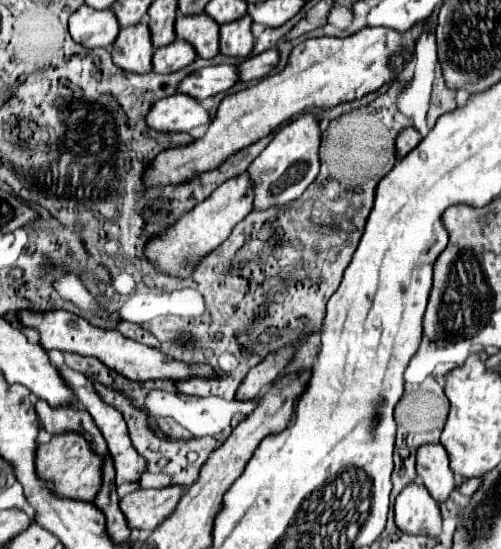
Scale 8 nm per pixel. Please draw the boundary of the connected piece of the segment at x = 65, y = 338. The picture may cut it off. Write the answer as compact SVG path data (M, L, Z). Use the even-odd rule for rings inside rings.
M19 312L19 318L25 326L37 328L41 336L41 344L47 350L65 350L65 352L77 352L83 356L95 356L111 370L117 370L119 374L127 376L129 380L145 382L145 380L173 380L173 382L187 382L189 378L203 378L203 380L215 380L221 378L209 364L193 364L193 362L179 362L169 358L167 354L159 352L157 348L149 348L145 344L133 342L123 338L115 330L99 330L91 326L87 320L65 312L45 312L45 314L33 314L33 312Z

